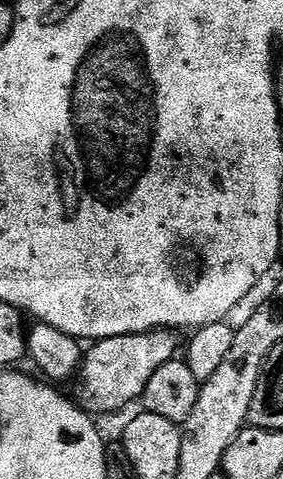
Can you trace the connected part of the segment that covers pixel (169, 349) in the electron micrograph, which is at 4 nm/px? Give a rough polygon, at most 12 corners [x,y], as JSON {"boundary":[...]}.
{"boundary":[[174,329],[94,342],[77,374],[82,408],[115,413],[181,353]]}

